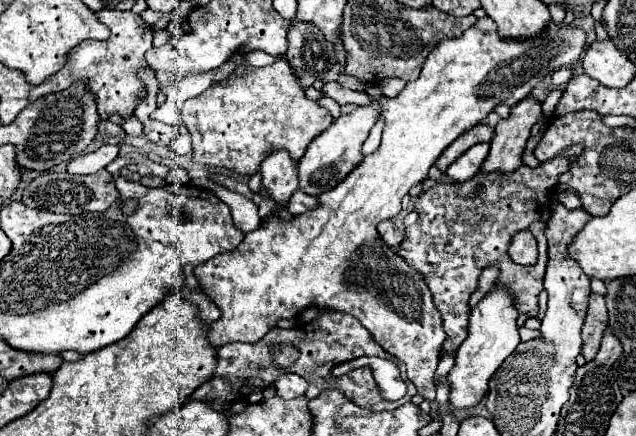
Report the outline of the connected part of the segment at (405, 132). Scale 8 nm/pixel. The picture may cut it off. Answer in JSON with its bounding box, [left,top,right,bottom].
[194,16,584,400]

